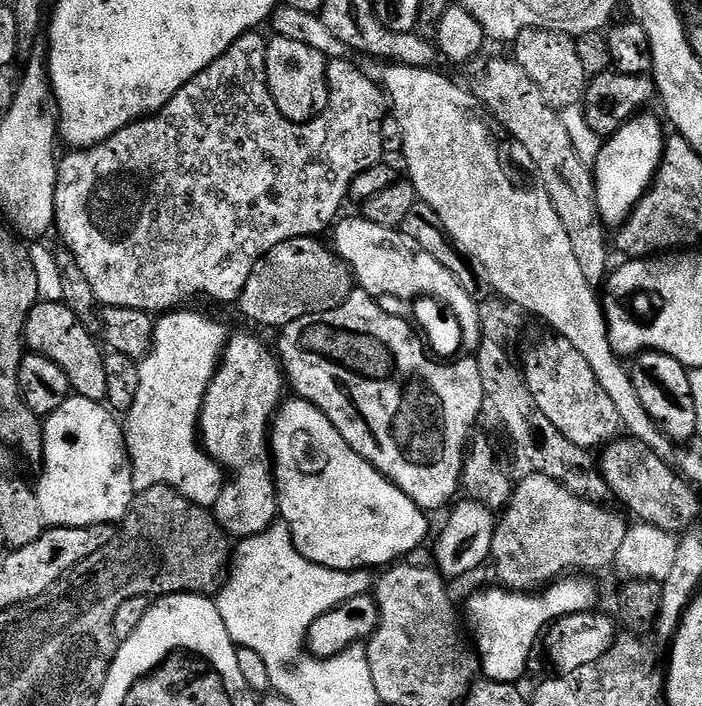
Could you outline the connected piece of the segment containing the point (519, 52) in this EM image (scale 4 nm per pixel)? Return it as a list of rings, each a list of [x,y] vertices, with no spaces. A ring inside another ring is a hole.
[[[531,28],[522,30],[518,38],[514,41],[514,59],[526,74],[530,74],[530,82],[542,90],[542,98],[551,108],[557,110],[569,108],[575,104],[580,104],[584,98],[584,90],[588,86],[589,77],[586,70],[582,70],[582,61],[578,58],[575,39],[561,32],[554,30],[542,30],[541,28]]]

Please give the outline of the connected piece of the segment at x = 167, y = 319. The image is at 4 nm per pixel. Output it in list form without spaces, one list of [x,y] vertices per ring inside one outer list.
[[[173,310],[161,315],[155,321],[152,349],[138,364],[140,369],[138,398],[134,398],[134,406],[126,413],[122,427],[124,441],[128,447],[128,457],[132,463],[134,490],[138,494],[150,490],[150,486],[155,484],[165,484],[178,490],[186,498],[190,498],[190,502],[212,510],[215,509],[218,498],[222,494],[226,476],[220,473],[220,468],[216,465],[219,463],[204,451],[198,429],[206,390],[216,377],[216,369],[220,366],[224,347],[228,345],[230,336],[229,333],[224,333],[224,328],[218,321],[211,320],[200,312],[184,311],[188,310]]]

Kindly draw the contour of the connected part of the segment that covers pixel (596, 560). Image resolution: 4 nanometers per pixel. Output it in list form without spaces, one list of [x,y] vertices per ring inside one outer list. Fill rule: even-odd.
[[[528,474],[521,484],[519,481],[513,487],[508,506],[503,509],[496,526],[490,564],[491,567],[496,567],[496,576],[501,580],[497,581],[507,591],[536,594],[569,574],[592,574],[588,572],[611,569],[616,563],[618,549],[626,538],[630,524],[610,509],[611,507],[570,494],[566,486],[554,482],[554,478],[546,478],[546,474]]]

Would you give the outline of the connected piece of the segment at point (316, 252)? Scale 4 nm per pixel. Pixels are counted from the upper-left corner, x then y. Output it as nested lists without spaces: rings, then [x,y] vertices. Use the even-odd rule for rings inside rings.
[[[299,236],[274,246],[258,260],[238,301],[241,314],[256,324],[283,330],[290,322],[298,322],[298,318],[342,306],[354,290],[352,270],[322,241],[314,236]]]

